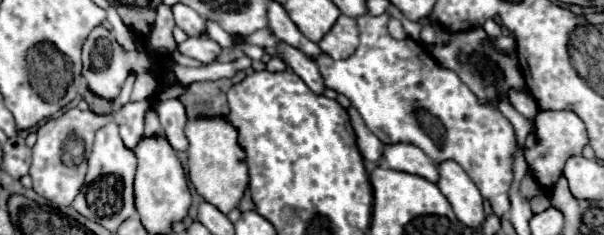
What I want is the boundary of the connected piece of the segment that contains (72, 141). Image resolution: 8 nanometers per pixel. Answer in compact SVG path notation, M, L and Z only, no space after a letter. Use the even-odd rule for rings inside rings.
M68 109L60 117L48 119L44 125L40 125L40 129L36 131L38 141L32 147L32 189L56 205L70 205L84 183L86 159L94 141L94 133L110 123L110 119L112 115L96 115L92 111Z

